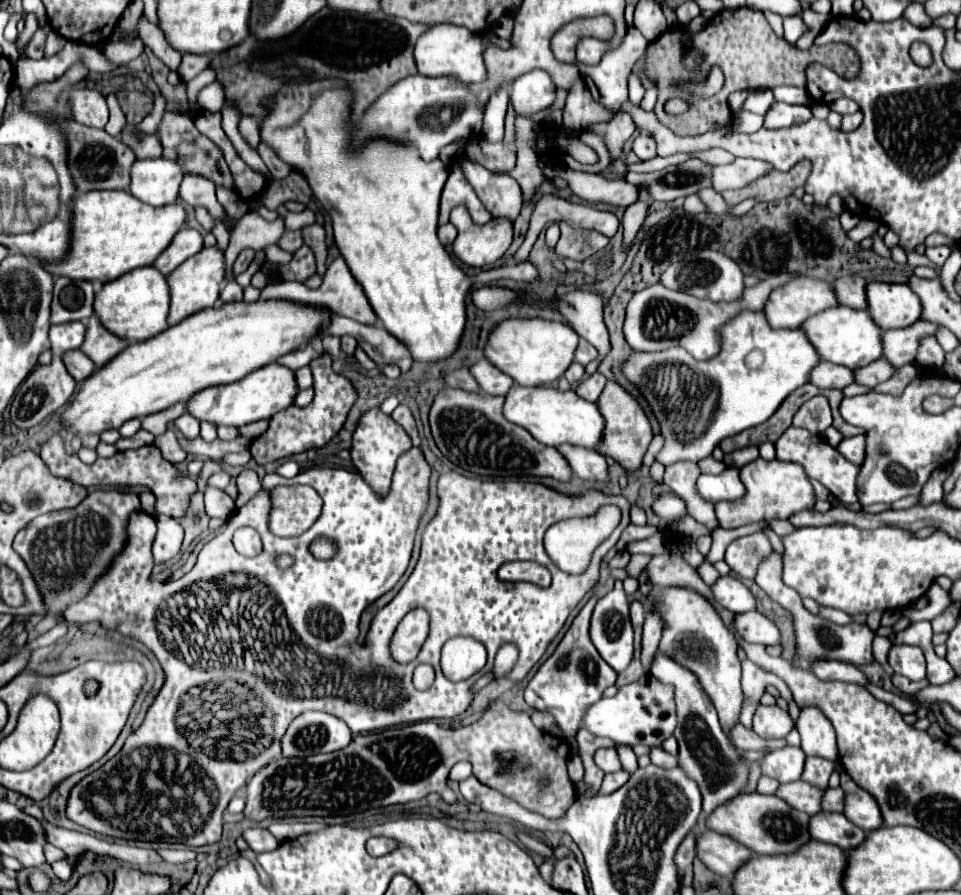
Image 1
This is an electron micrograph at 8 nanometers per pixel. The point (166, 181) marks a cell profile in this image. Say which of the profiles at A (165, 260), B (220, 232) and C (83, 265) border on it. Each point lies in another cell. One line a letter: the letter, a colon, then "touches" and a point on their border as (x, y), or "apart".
A: apart
B: apart
C: touches (146, 203)

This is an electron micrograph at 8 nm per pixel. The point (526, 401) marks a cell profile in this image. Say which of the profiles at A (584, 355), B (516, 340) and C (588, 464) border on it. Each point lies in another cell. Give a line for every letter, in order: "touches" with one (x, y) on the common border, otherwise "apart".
A: apart
B: touches (533, 386)
C: touches (576, 445)

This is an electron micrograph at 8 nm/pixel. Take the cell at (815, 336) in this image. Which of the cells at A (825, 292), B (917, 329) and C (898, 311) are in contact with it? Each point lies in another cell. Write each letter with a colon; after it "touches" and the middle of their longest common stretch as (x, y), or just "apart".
A: touches (817, 313)
B: touches (882, 344)
C: touches (874, 321)

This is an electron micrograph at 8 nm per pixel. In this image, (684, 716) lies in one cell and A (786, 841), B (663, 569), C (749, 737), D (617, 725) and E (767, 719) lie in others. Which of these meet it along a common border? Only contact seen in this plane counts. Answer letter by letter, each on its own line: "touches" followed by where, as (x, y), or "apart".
A: touches (723, 802)
B: apart
C: touches (734, 743)
D: touches (673, 697)
E: apart

